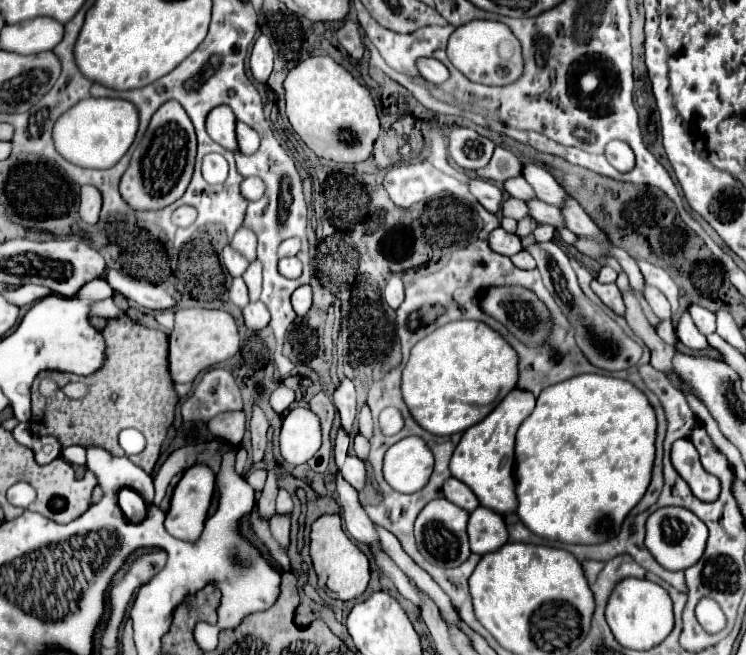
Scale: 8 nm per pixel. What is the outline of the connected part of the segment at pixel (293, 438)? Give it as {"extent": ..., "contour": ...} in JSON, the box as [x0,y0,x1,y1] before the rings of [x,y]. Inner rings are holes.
{"extent":[280,406,322,466],"contour":[[[296,406],[288,412],[280,432],[280,452],[292,466],[308,462],[322,444],[322,430],[318,416],[306,408]]]}

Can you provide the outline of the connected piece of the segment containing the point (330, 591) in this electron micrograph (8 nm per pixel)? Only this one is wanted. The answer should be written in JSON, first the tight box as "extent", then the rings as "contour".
{"extent":[310,516,370,600],"contour":[[[322,516],[312,524],[310,532],[310,556],[314,562],[314,570],[318,574],[318,588],[322,588],[328,596],[336,600],[354,600],[364,594],[370,582],[370,562],[366,554],[346,536],[342,528],[342,518]]]}

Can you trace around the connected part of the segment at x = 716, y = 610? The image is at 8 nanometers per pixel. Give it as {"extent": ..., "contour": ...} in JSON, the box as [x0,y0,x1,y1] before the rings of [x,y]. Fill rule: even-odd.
{"extent":[696,598,726,634],"contour":[[[704,598],[704,600],[698,602],[696,618],[702,624],[702,628],[706,632],[710,632],[710,634],[716,634],[716,632],[720,632],[726,626],[726,616],[724,616],[722,608],[710,598]]]}

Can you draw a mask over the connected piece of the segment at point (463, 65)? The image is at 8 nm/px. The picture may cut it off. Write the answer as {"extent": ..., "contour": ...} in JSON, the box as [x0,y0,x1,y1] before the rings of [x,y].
{"extent":[448,20,524,86],"contour":[[[474,20],[456,28],[448,42],[448,58],[468,80],[486,86],[508,86],[524,70],[520,42],[506,24],[492,20]]]}

